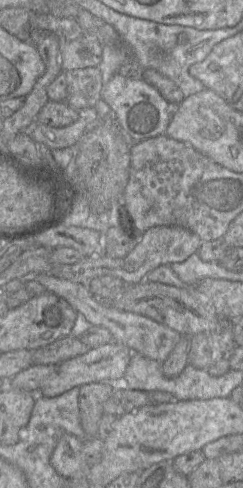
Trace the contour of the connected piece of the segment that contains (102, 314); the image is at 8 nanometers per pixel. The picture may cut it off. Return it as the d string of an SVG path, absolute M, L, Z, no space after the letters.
M39 274L36 276L47 292L68 302L73 309L84 318L91 326L100 326L108 329L113 341L128 347L133 353L139 353L147 358L156 360L163 364L181 338L181 334L165 325L162 325L148 317L132 312L120 311L111 305L102 305L95 301L88 291L87 283L76 283L66 279L60 279L50 274Z

